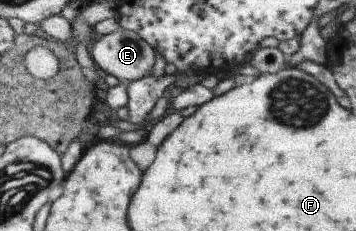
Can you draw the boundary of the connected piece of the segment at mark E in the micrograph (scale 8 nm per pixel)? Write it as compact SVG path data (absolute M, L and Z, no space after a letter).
M122 27L111 34L100 36L97 42L90 46L89 50L92 61L105 73L115 76L122 83L127 81L133 83L152 74L157 62L155 48L148 41L145 41L139 33Z

